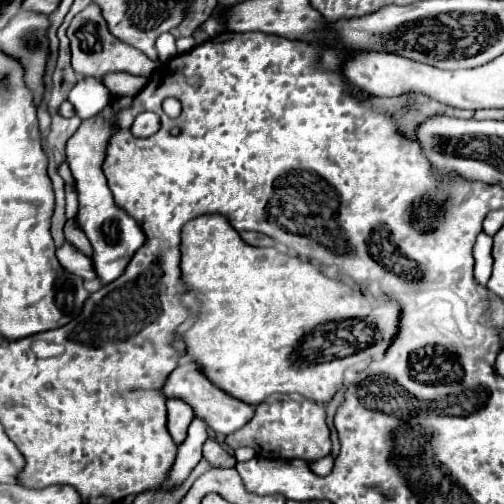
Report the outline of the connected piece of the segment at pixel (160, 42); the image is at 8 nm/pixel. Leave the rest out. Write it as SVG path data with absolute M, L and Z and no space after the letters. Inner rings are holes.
M161 34L157 38L157 52L159 52L161 60L171 58L175 54L175 38L171 34Z

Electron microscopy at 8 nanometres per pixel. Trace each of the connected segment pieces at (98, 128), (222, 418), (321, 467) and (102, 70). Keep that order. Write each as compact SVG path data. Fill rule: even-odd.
M131 98L113 100L101 114L97 114L95 118L83 120L77 134L67 142L67 164L71 168L71 174L73 174L77 190L79 190L77 222L93 244L91 260L93 260L95 272L97 272L103 286L117 280L125 272L133 254L145 242L145 234L139 228L139 224L113 204L113 194L109 192L105 174L101 170L101 164L103 164L103 158L105 158L105 144L109 142L109 136L113 134L113 124L109 122L109 118L119 108L127 108L129 104L131 104Z
M185 358L185 360L181 362L181 366L169 376L169 380L167 380L163 392L165 392L167 398L175 396L175 398L181 398L181 400L185 400L187 404L191 404L193 410L195 410L195 416L197 416L197 418L203 418L203 420L209 424L209 428L211 428L213 432L217 432L217 434L225 434L225 436L227 436L227 434L233 434L235 430L239 430L241 426L245 426L245 424L253 418L253 408L255 408L255 406L251 406L251 404L247 404L247 402L243 402L243 400L237 400L237 398L233 398L231 394L227 394L225 390L217 388L217 386L203 374L201 366L199 366L197 362L193 362L191 358Z
M325 456L325 458L309 464L309 466L311 466L311 470L313 470L317 476L327 476L327 474L331 472L331 468L333 468L333 462L335 462L333 456Z
M89 4L81 10L69 24L67 36L71 40L71 66L79 76L105 76L109 72L127 72L133 76L151 76L151 72L159 66L159 62L149 60L145 54L135 50L133 46L117 40L109 30L107 22L101 16L97 4Z

